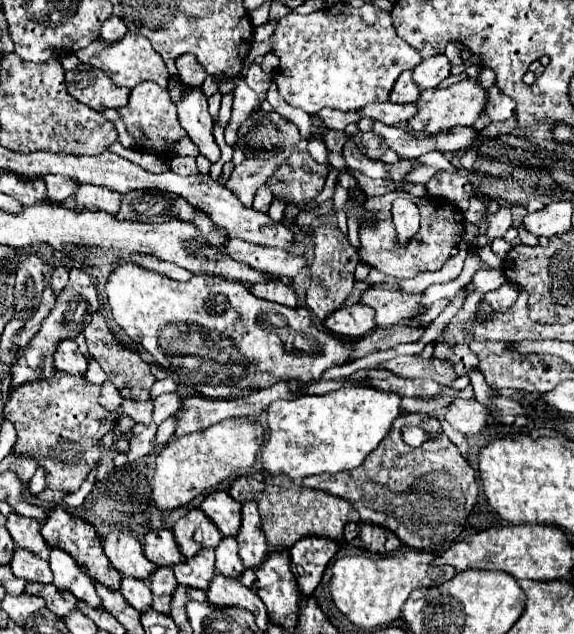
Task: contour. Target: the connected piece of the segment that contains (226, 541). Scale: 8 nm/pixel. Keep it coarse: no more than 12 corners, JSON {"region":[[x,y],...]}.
{"region":[[236,538],[216,546],[216,570],[230,578],[244,572]]}

